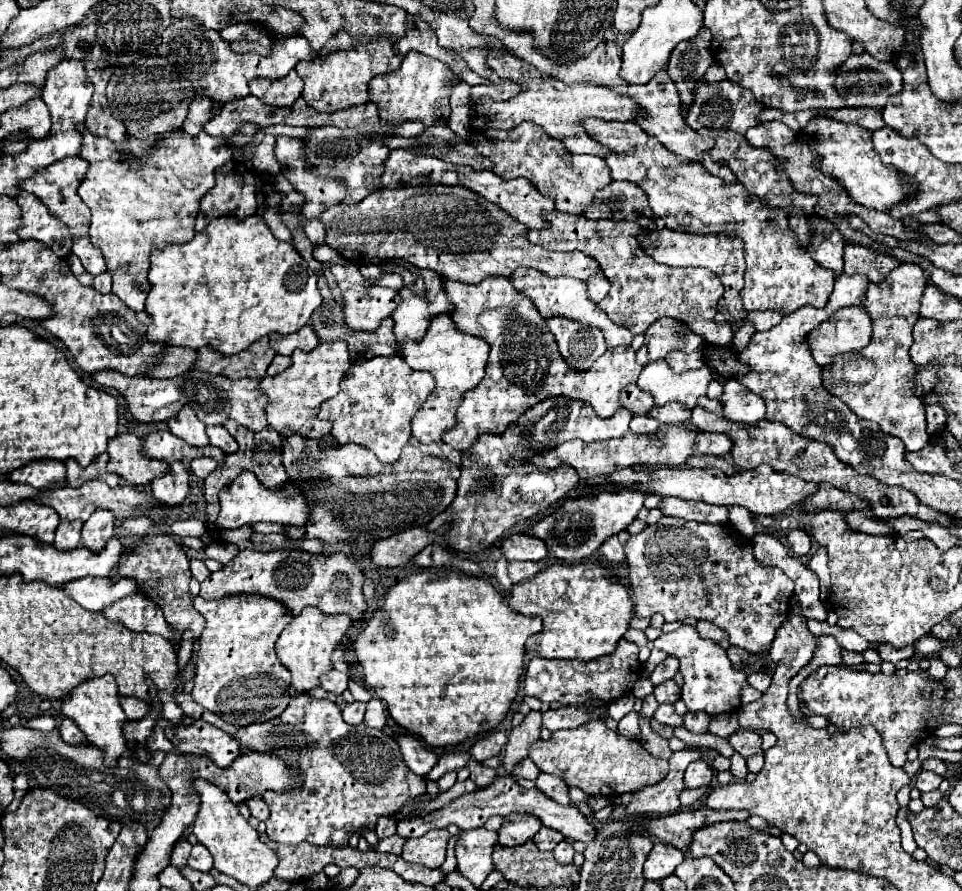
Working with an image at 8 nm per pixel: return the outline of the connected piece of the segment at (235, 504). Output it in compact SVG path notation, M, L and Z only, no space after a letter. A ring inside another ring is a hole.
M243 471L227 491L221 491L221 513L219 513L219 527L225 529L235 529L239 525L249 525L249 523L259 523L259 521L271 521L271 523L281 523L281 525L305 525L309 517L309 507L303 499L301 491L295 491L293 485L285 485L281 491L269 491L265 489L257 477L251 471Z

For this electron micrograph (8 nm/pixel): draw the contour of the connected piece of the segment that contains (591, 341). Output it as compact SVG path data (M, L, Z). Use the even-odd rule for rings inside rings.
M563 317L549 319L547 327L555 335L561 357L575 371L591 369L597 357L607 351L599 329L575 325L575 321L565 321Z

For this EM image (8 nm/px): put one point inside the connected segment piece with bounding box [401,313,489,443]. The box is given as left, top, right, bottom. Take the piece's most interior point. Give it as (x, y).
(457, 362)

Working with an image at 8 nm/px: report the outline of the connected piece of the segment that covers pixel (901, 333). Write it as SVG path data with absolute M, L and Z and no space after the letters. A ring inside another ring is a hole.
M901 263L885 277L885 281L869 283L861 305L873 321L873 335L869 345L865 347L865 357L857 355L861 351L839 354L843 355L845 381L833 367L825 367L827 391L839 397L857 417L877 423L881 431L901 439L907 451L919 451L931 439L927 435L925 405L913 393L915 365L909 357L909 347L913 343L911 331L915 321L919 319L921 293L925 291L925 285L925 273L915 263ZM835 379L839 379L841 383L835 385Z

